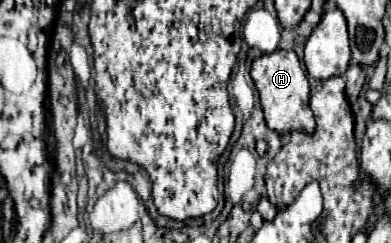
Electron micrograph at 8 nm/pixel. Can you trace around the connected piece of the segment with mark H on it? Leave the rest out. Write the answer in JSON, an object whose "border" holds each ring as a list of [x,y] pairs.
{"border":[[[276,50],[272,54],[262,54],[252,62],[250,76],[254,80],[254,86],[260,96],[260,104],[266,116],[266,124],[280,132],[292,132],[292,130],[304,130],[314,132],[314,114],[310,110],[310,84],[302,70],[302,64],[292,50]]]}

